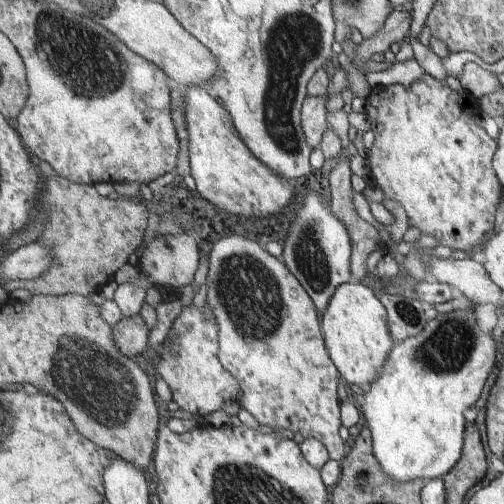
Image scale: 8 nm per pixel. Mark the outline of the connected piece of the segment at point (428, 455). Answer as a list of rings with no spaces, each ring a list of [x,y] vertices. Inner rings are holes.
[[[452,310],[445,313],[437,313],[435,318],[425,323],[423,330],[412,337],[407,337],[405,340],[395,342],[393,349],[390,350],[389,356],[386,358],[385,365],[383,365],[383,372],[380,377],[371,384],[371,388],[365,394],[365,402],[361,410],[363,410],[365,420],[372,432],[374,438],[374,451],[375,456],[381,463],[386,480],[407,482],[408,480],[421,479],[428,481],[446,474],[451,470],[459,460],[459,454],[462,454],[461,440],[465,440],[465,433],[463,426],[466,426],[463,420],[461,410],[470,408],[474,402],[478,400],[481,394],[485,380],[489,376],[489,371],[496,364],[495,362],[495,344],[491,340],[492,336],[489,333],[483,332],[476,323],[473,310]]]

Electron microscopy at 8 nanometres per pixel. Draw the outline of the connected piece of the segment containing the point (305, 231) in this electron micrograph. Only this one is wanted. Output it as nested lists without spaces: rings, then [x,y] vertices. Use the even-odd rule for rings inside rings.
[[[308,191],[302,207],[299,204],[296,206],[291,232],[283,245],[283,259],[323,314],[329,308],[338,288],[342,284],[355,281],[352,273],[353,245],[346,224],[332,213],[330,206],[325,206],[325,201],[321,200],[321,191]]]

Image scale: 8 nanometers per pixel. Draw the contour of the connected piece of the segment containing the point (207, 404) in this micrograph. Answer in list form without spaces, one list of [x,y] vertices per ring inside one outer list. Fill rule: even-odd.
[[[207,302],[201,308],[191,304],[176,318],[171,338],[165,342],[167,348],[155,362],[155,372],[169,385],[173,400],[193,417],[204,419],[217,410],[221,411],[227,400],[240,404],[240,382],[220,359],[219,331],[216,314]]]

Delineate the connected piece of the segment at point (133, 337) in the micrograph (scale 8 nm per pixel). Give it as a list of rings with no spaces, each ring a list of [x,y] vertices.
[[[140,313],[132,317],[124,317],[114,326],[114,337],[118,347],[125,355],[133,358],[137,355],[145,356],[151,332]]]

